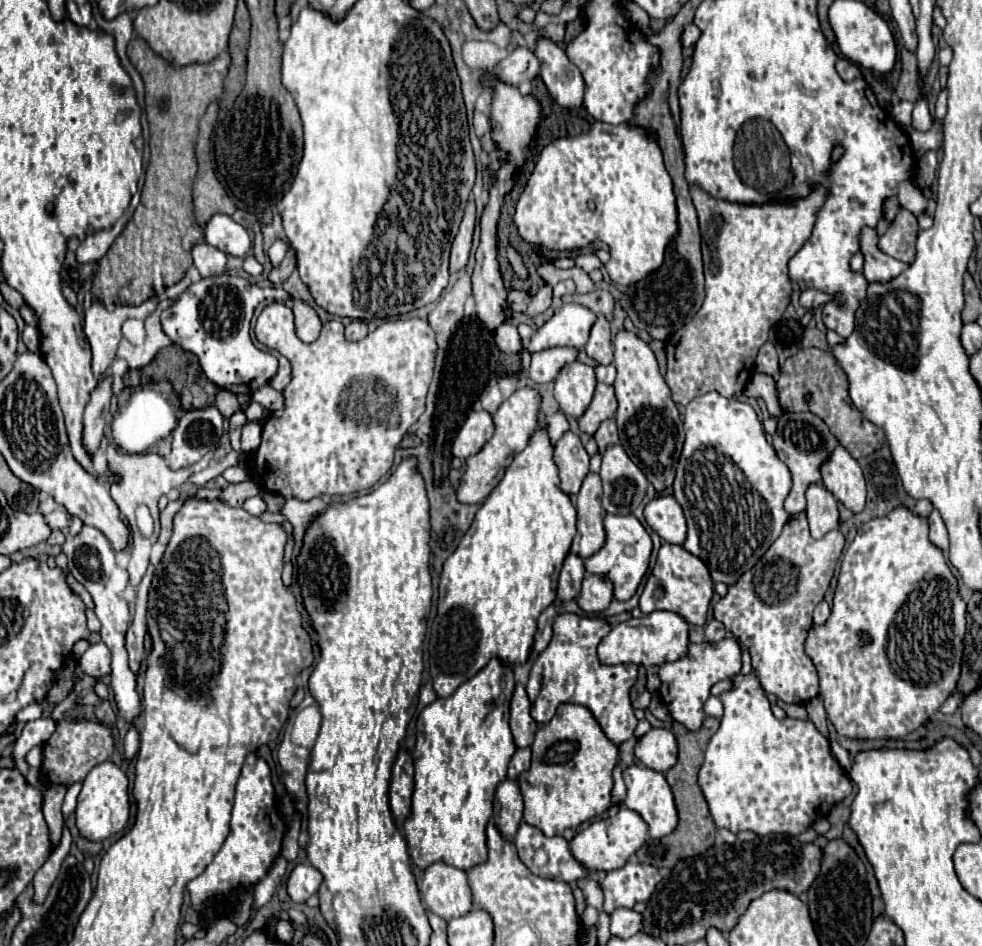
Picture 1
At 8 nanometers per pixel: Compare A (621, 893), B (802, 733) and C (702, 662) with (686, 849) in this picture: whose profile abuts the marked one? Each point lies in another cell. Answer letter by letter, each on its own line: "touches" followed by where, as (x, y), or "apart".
A: touches (656, 867)
B: touches (700, 787)
C: touches (685, 726)

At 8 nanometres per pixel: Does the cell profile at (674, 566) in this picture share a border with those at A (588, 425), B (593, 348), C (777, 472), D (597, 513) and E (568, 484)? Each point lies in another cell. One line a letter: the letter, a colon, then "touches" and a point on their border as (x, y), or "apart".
A: apart
B: apart
C: touches (700, 560)
D: apart
E: apart

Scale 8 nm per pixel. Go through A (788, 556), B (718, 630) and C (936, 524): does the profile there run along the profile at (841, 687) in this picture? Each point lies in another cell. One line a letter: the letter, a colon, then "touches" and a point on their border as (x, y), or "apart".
A: touches (811, 660)
B: apart
C: touches (930, 539)

